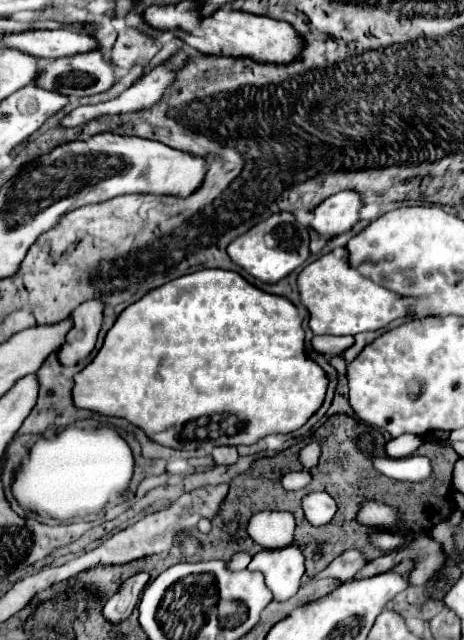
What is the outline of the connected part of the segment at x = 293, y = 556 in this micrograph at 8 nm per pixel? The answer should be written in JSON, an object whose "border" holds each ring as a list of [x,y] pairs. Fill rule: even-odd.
{"border":[[[288,545],[282,549],[262,549],[252,557],[248,571],[260,571],[264,575],[268,589],[274,593],[274,601],[286,601],[292,595],[296,595],[300,587],[300,579],[304,573],[304,555],[296,545]]]}

